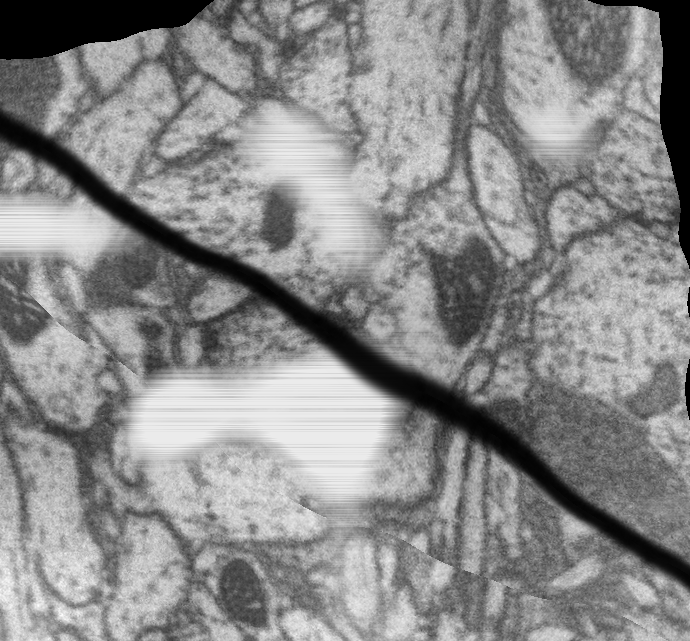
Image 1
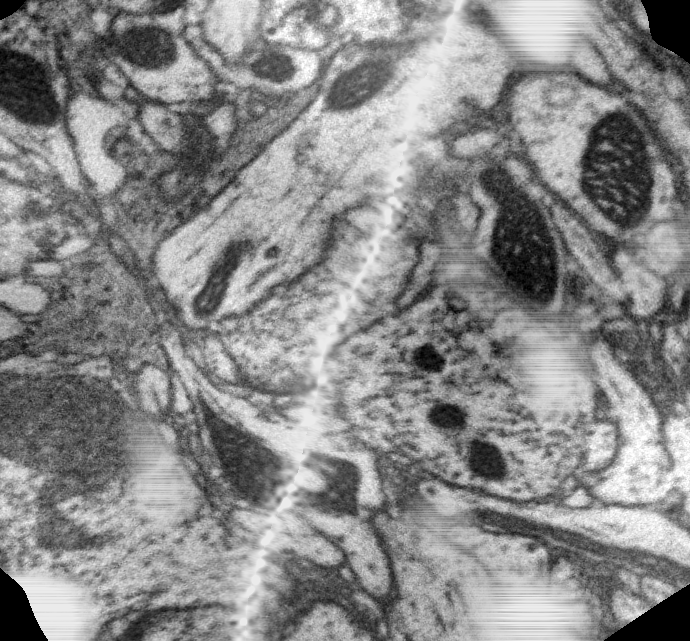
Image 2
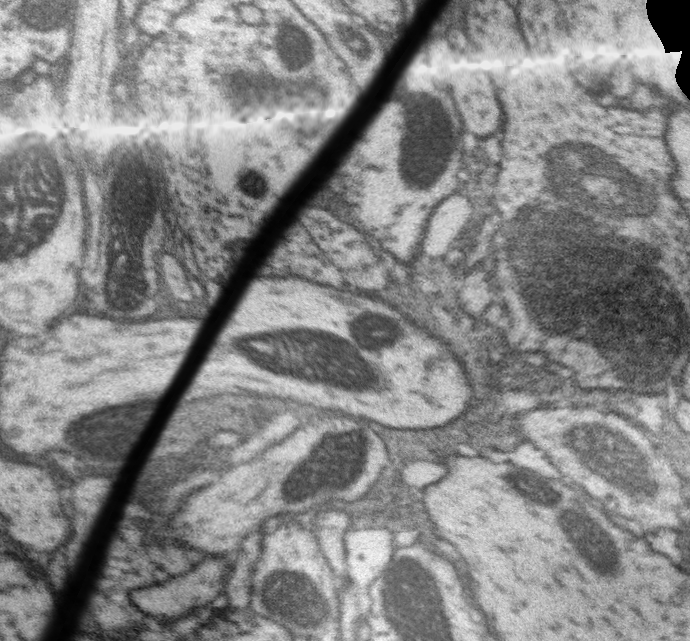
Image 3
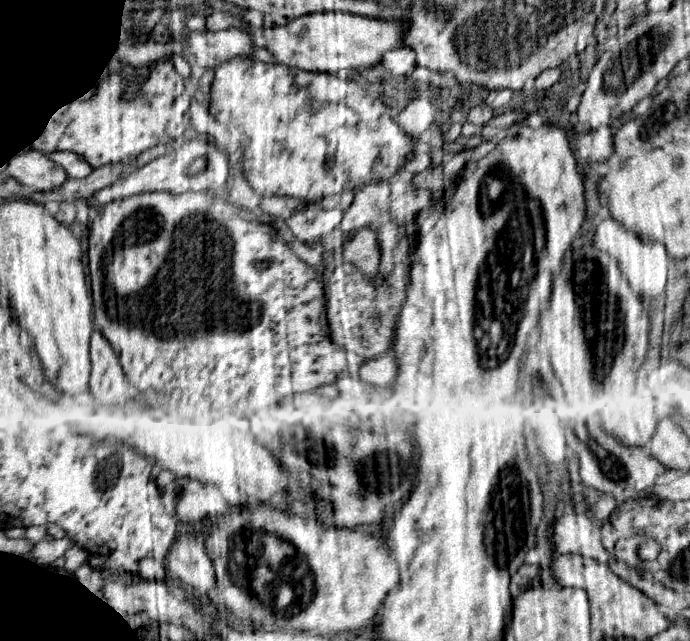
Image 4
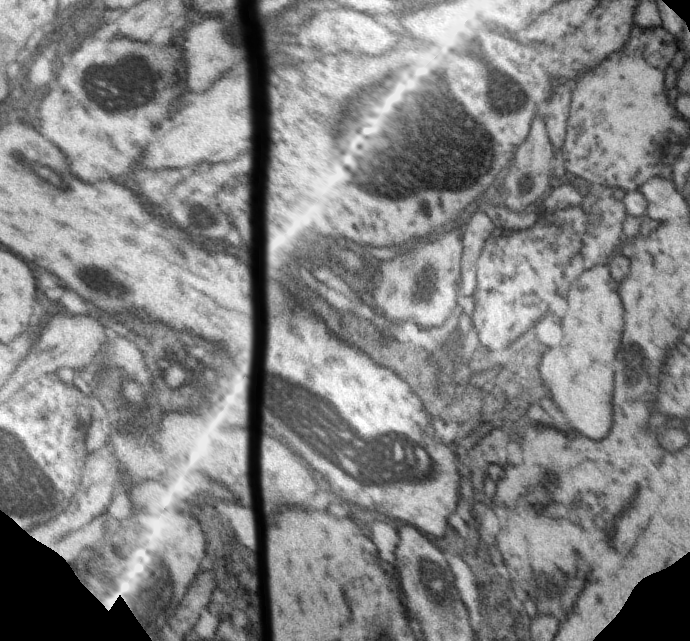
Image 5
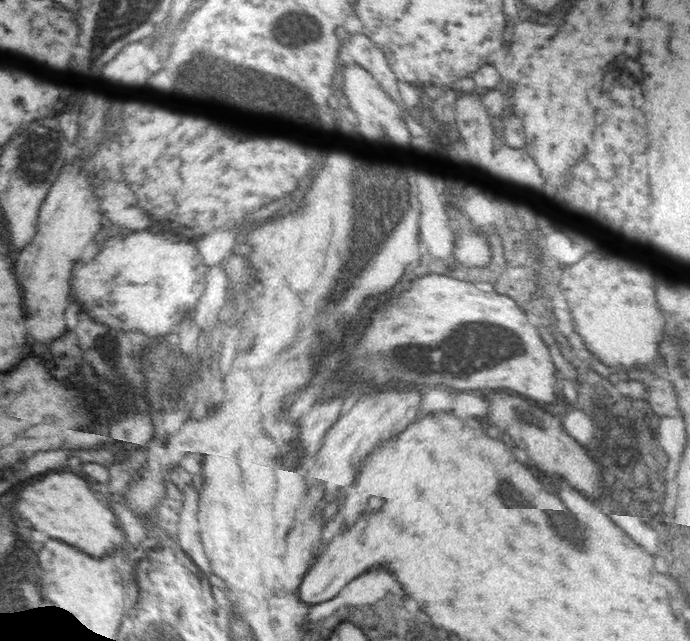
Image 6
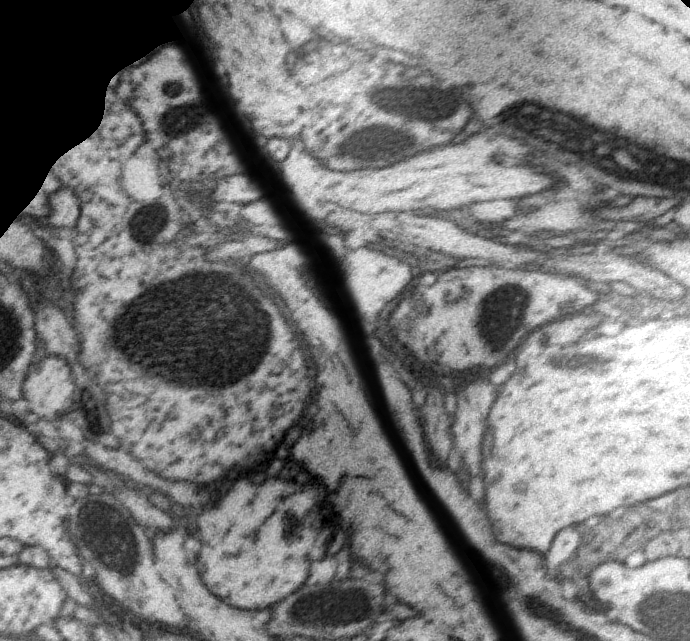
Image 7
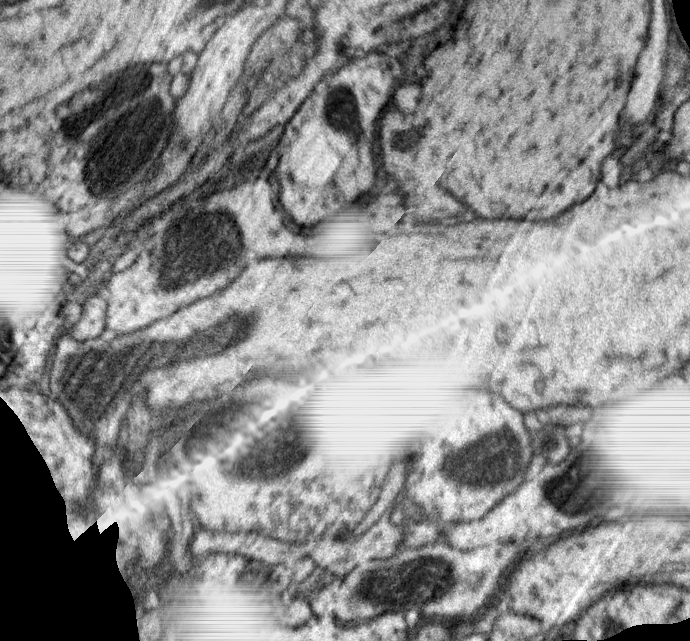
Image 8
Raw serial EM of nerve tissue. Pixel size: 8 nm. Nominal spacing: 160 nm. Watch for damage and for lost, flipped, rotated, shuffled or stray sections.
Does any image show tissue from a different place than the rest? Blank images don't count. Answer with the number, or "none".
none

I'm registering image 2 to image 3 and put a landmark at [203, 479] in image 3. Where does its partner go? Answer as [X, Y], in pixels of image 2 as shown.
[277, 59]

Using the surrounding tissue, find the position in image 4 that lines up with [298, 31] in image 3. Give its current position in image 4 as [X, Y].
[155, 213]

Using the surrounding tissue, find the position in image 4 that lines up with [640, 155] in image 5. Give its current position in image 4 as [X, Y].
[149, 64]

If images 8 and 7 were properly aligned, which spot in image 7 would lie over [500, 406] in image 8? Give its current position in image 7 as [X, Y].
[306, 561]

